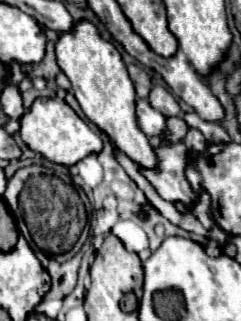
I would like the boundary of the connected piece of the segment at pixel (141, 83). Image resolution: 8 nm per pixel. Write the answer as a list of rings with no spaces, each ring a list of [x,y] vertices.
[[[128,65],[128,73],[130,73],[130,79],[136,87],[136,95],[140,99],[146,99],[150,89],[152,89],[152,83],[150,83],[150,75],[140,67],[140,65]]]

